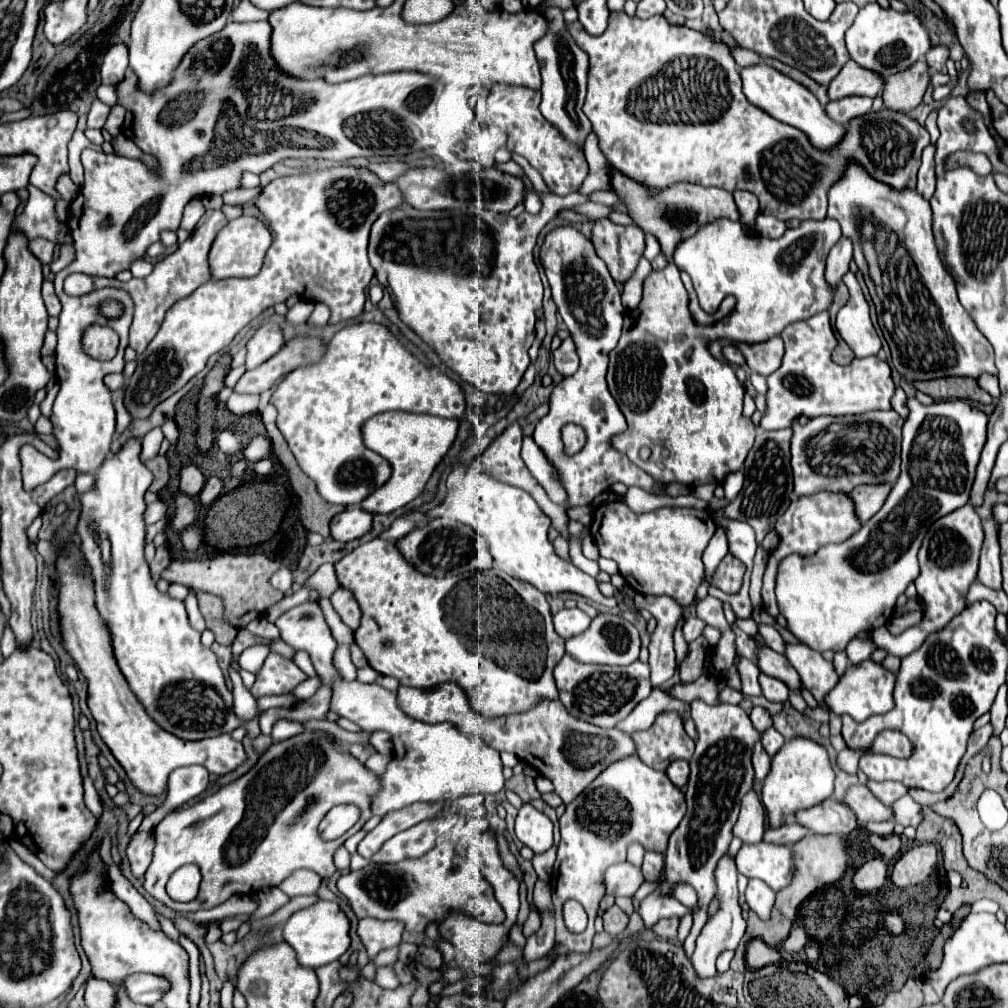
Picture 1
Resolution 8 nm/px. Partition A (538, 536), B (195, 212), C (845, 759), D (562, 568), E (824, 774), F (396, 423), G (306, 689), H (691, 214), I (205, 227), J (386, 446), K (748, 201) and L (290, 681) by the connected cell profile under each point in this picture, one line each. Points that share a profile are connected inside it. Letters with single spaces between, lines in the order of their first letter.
A D
B
C
E
F J
G
H
I
K
L

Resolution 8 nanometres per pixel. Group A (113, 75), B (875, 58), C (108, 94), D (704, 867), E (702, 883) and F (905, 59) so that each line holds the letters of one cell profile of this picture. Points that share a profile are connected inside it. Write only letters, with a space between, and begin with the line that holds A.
A
B F
C
D E

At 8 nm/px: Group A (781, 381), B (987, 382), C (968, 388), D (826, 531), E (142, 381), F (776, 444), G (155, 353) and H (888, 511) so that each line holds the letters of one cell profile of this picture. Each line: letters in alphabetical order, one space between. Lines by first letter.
A
B
C
D
E G
F
H

